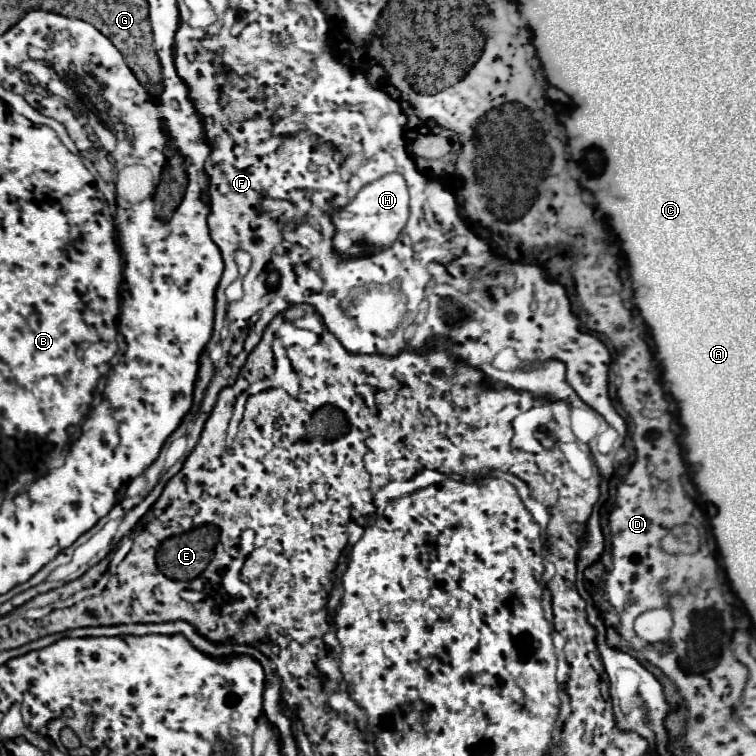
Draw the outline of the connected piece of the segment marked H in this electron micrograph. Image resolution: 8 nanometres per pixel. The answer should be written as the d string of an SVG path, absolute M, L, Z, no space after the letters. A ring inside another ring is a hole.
M387 174L367 184L347 206L335 212L333 222L336 231L333 246L337 252L345 256L361 256L369 252L369 248L391 246L397 240L399 232L405 228L407 220L409 220L407 182L401 174ZM361 238L369 238L369 240L363 240L361 244Z

